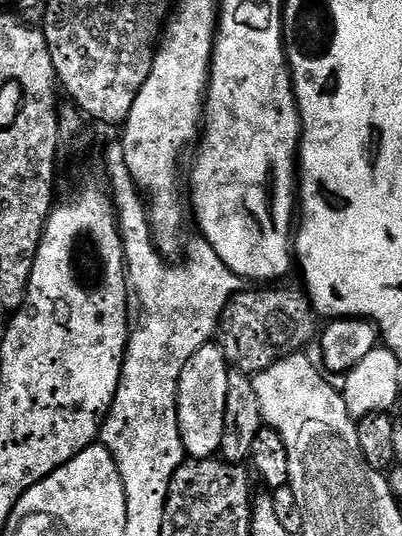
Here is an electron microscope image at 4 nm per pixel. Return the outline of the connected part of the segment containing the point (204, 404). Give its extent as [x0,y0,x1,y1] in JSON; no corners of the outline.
[176,342,230,459]

